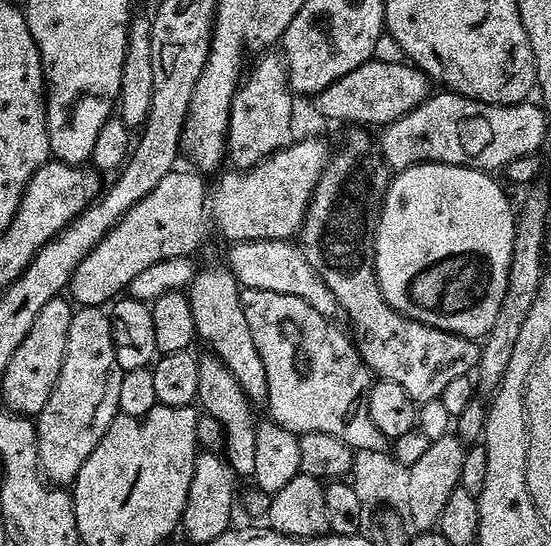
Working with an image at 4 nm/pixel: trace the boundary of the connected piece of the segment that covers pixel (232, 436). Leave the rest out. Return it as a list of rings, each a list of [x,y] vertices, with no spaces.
[[[209,352],[203,354],[204,356],[201,355],[198,358],[200,380],[197,381],[197,405],[222,426],[224,457],[230,463],[235,475],[239,479],[253,479],[256,468],[256,432],[258,431],[256,417],[254,418],[255,407],[244,392],[244,388],[240,388],[236,376],[232,376],[232,372],[228,372],[228,368],[223,362],[215,354]]]

